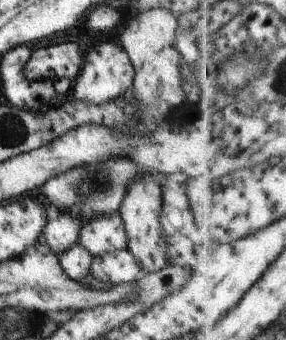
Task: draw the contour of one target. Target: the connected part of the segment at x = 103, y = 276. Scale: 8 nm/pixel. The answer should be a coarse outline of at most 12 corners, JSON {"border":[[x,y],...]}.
{"border":[[130,250],[94,257],[90,273],[104,284],[130,284],[141,269]]}

